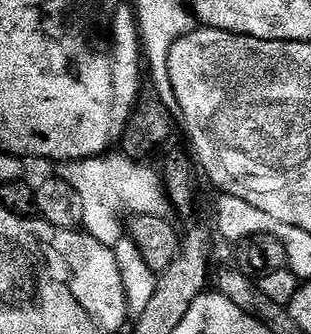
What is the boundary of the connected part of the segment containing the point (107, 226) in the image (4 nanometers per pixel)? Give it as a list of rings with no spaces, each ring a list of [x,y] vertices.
[[[105,153],[98,158],[84,158],[81,162],[66,162],[59,167],[58,177],[82,200],[84,213],[83,229],[98,244],[116,247],[126,237],[126,220],[141,214],[142,216],[165,217],[169,213],[170,203],[161,171],[152,166],[144,166],[143,161],[133,160],[123,153]]]

